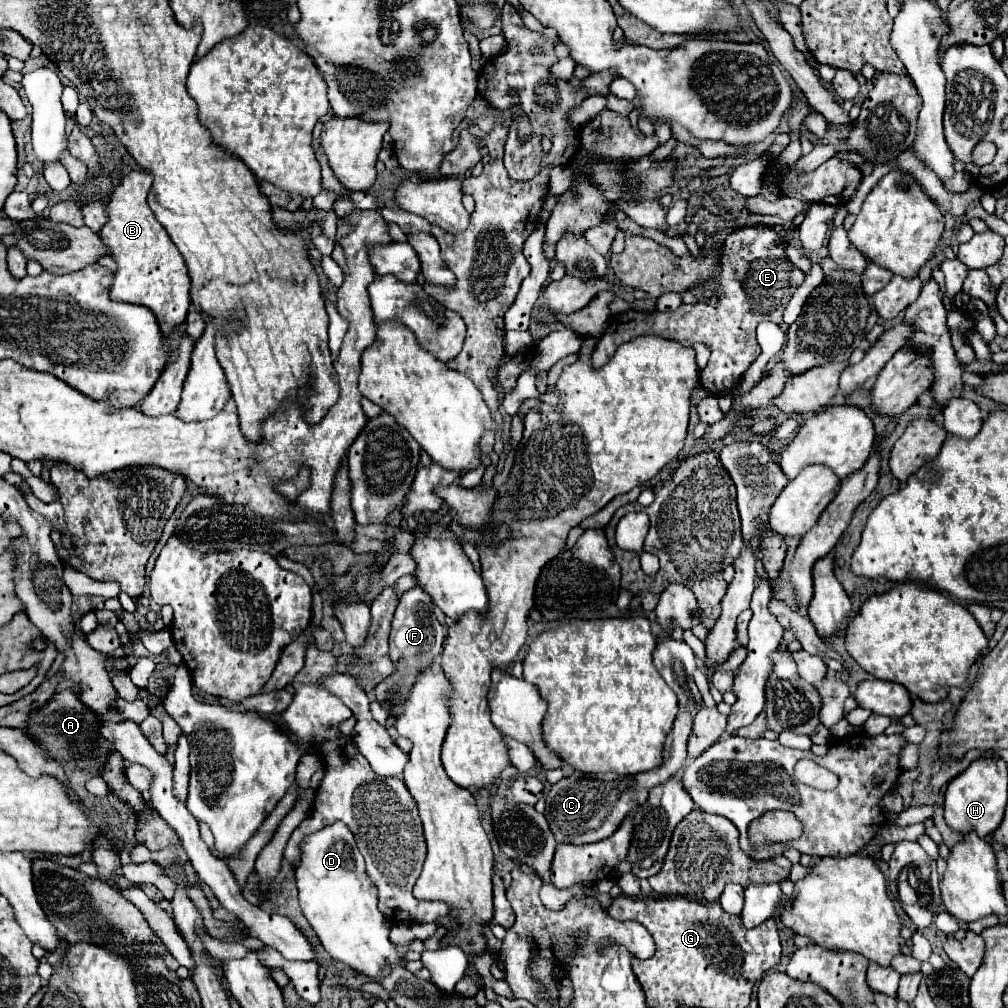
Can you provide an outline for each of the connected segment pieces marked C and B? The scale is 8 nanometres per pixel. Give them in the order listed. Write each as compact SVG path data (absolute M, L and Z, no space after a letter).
M679 712L673 724L671 734L667 736L665 750L663 750L663 764L655 770L633 774L633 776L619 776L613 772L607 774L583 774L573 772L571 776L559 780L551 786L547 794L547 808L545 816L555 834L559 844L587 844L599 842L609 838L625 820L629 812L637 806L647 802L649 790L657 784L665 784L673 774L677 774L687 764L687 738L691 734L693 712Z
M133 170L121 180L107 204L107 224L101 228L99 236L107 248L107 254L117 262L109 290L111 300L149 308L155 314L161 332L169 336L183 324L187 316L191 304L189 276L185 272L183 256L147 206L151 182L153 180L149 172L143 170Z

